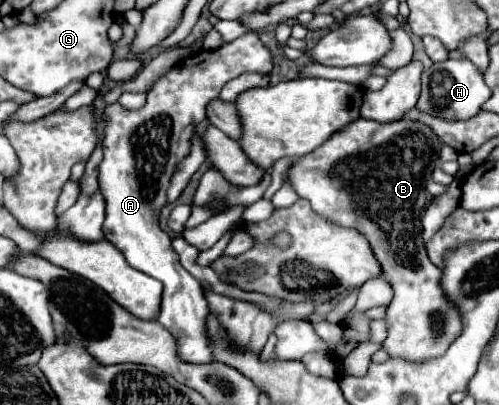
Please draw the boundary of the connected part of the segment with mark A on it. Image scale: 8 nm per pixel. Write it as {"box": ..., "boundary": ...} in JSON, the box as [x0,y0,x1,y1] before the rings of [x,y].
{"box":[98,33,272,363],"boundary":[[[246,33],[212,51],[202,49],[190,59],[180,61],[166,77],[152,85],[146,105],[138,111],[126,111],[120,103],[106,107],[106,129],[102,139],[104,161],[98,175],[106,199],[104,237],[124,253],[134,269],[162,281],[164,295],[158,321],[178,341],[180,359],[190,363],[212,361],[212,349],[204,335],[204,321],[210,309],[202,285],[198,285],[198,281],[180,265],[178,255],[170,245],[170,237],[158,225],[158,217],[168,203],[166,191],[176,165],[190,153],[190,137],[184,137],[182,131],[204,121],[208,101],[220,95],[226,81],[248,71],[272,71],[272,55],[256,33]]]}

